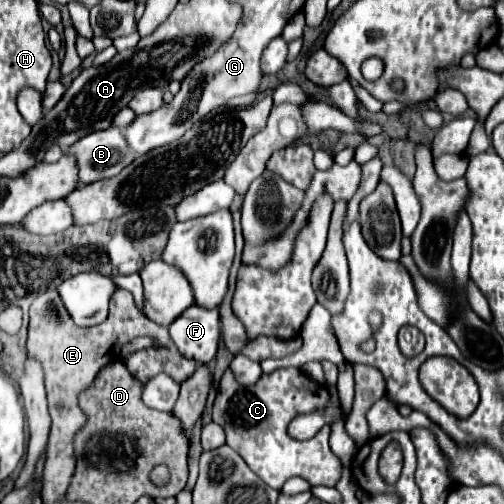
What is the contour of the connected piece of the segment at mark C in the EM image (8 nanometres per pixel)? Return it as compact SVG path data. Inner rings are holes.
M280 368L272 374L262 374L252 386L240 386L234 374L226 370L214 400L212 420L224 428L226 444L234 448L270 488L280 490L292 476L302 476L312 486L336 486L342 474L342 462L328 446L330 426L322 426L310 440L294 440L288 434L288 424L298 414L324 410L328 400L328 388L310 382L298 368Z

